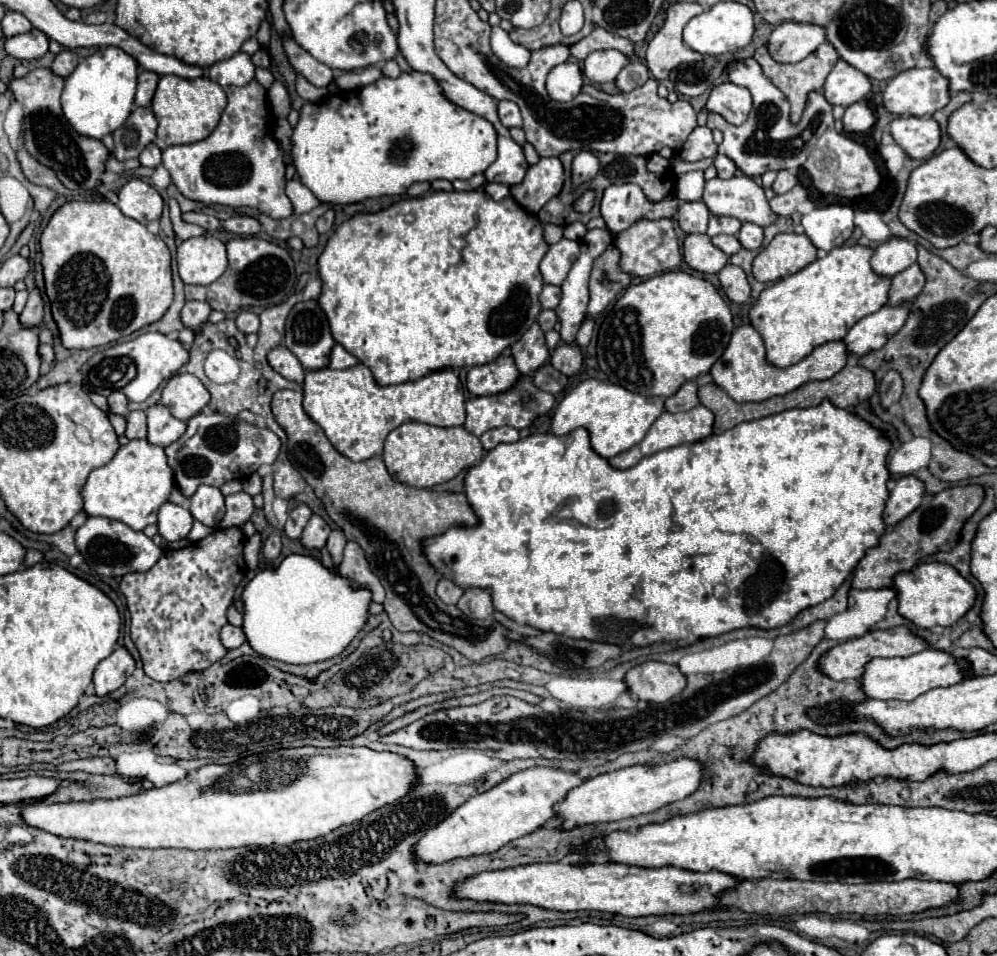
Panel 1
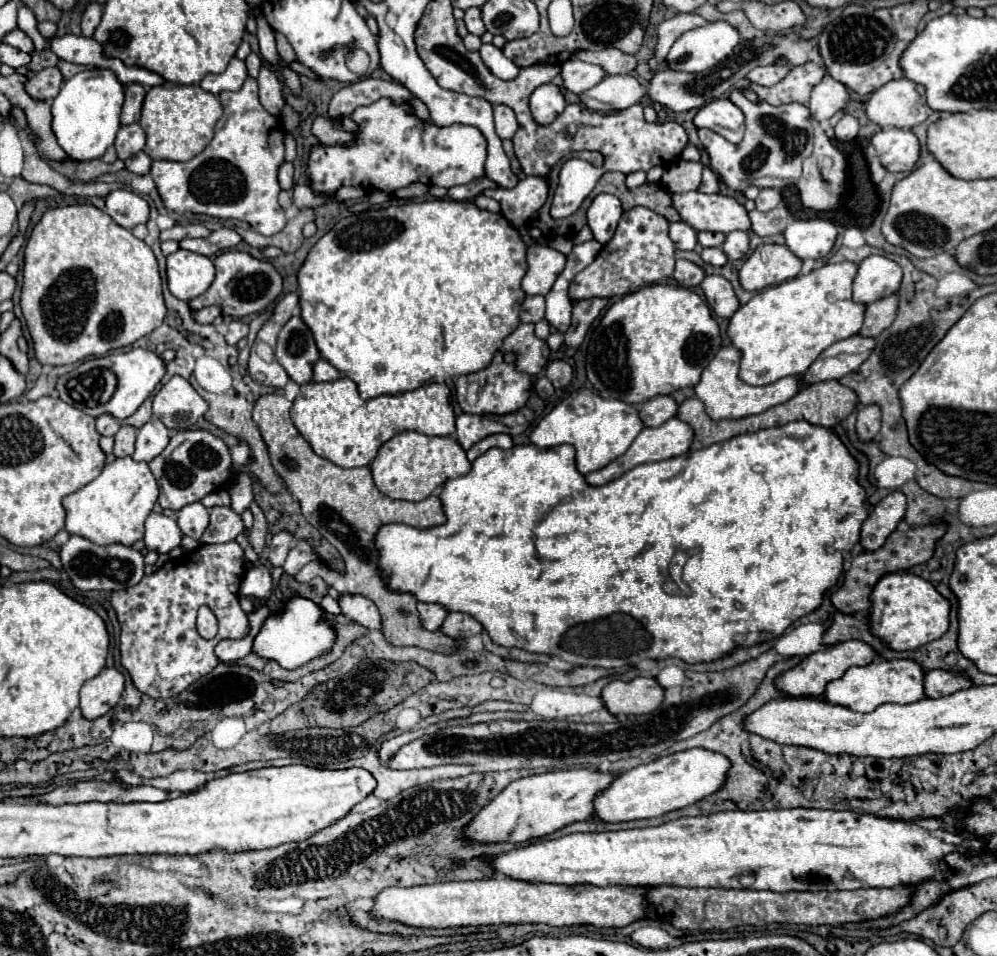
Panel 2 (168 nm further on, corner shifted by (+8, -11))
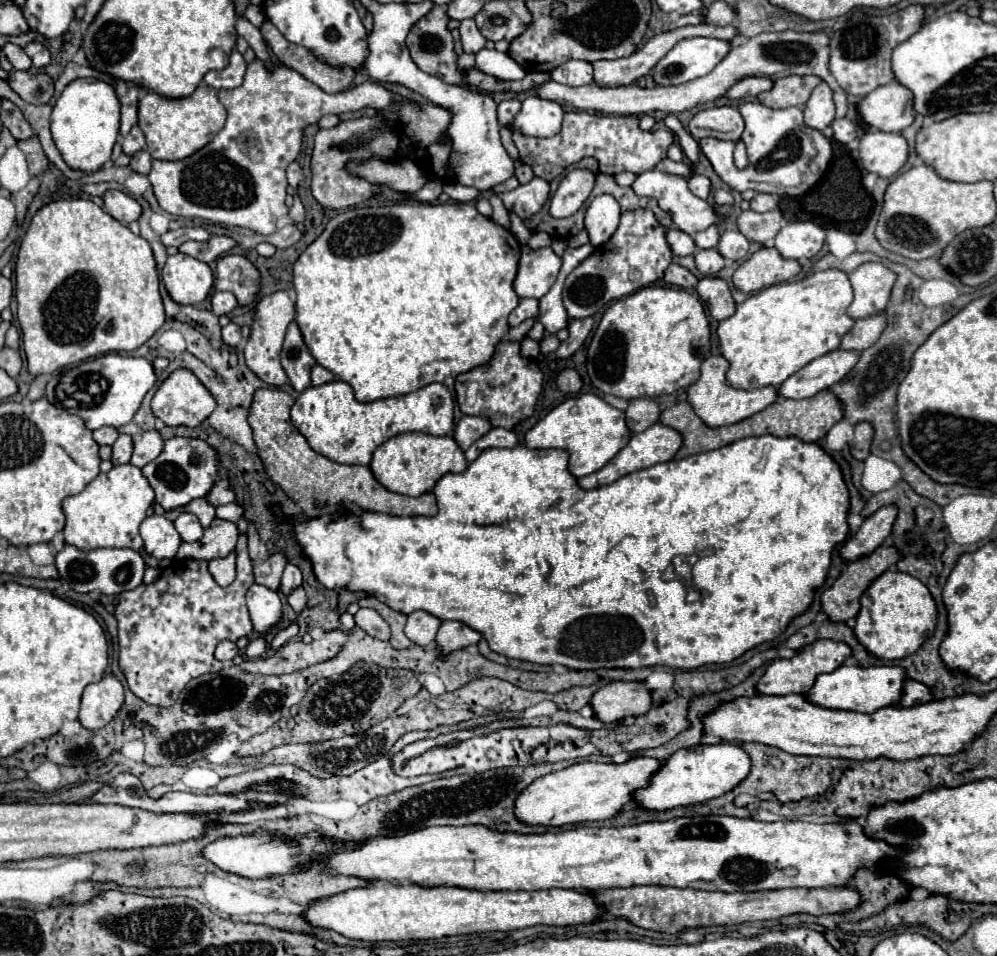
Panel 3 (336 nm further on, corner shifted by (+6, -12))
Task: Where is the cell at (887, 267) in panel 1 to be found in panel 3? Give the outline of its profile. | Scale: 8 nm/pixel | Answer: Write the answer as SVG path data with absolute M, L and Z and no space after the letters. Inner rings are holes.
M864 263L848 277L854 289L854 301L848 307L848 315L854 321L884 311L890 299L890 289L896 281L896 275L890 269L882 263Z

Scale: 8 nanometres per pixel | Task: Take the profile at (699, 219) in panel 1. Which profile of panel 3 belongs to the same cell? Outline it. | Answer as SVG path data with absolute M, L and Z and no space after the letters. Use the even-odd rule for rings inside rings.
M670 229L670 231L666 233L666 241L668 241L672 253L678 255L678 257L694 255L694 251L696 251L696 245L694 245L692 237L686 235L686 233L680 231L680 229Z

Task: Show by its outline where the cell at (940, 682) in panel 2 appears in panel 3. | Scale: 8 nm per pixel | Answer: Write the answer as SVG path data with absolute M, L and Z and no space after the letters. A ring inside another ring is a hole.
M906 679L904 681L904 697L900 697L896 707L914 707L920 703L928 703L932 699L934 699L934 695L926 685L920 685L918 681Z

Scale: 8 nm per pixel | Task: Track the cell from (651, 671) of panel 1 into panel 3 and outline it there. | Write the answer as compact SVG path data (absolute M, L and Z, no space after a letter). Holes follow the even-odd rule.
M612 681L592 695L590 705L602 723L614 723L628 715L644 715L652 705L652 697L642 683Z

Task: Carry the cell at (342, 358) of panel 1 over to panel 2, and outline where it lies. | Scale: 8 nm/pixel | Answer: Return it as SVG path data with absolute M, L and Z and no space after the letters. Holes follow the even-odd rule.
M320 358L314 364L314 382L332 382L332 380L338 380L340 376L342 374L330 362L326 362L324 358Z

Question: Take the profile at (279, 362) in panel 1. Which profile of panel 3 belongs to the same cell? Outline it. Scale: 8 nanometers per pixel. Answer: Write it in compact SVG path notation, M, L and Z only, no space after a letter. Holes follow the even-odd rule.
M276 291L272 295L266 295L256 303L256 313L254 313L254 321L250 327L252 331L244 349L244 359L250 371L254 371L264 383L272 387L282 387L284 383L288 383L288 377L280 365L280 349L284 343L286 327L290 321L294 321L294 315L296 315L294 301L288 297L286 291Z

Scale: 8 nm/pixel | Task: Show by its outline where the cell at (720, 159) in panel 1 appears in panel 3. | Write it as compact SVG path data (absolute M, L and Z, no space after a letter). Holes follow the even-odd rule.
M692 175L690 181L688 181L688 189L700 197L700 199L706 199L710 195L710 179L704 177L704 175Z

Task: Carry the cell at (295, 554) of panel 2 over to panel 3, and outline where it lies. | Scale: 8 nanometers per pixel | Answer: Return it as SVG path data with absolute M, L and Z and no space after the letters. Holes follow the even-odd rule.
M288 563L286 565L286 569L284 569L284 575L282 575L282 583L280 583L280 591L282 591L282 595L290 595L296 587L300 587L302 585L302 573L300 573L300 569L296 567L296 565L292 565L292 563Z

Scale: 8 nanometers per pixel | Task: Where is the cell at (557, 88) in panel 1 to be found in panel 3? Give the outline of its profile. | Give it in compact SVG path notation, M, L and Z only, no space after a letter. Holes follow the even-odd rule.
M528 95L510 129L520 131L528 137L552 137L562 129L562 117L564 109L558 103Z

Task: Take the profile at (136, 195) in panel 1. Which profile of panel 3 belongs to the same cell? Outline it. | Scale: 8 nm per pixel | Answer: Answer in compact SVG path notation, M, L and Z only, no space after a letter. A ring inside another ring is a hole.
M106 191L102 195L102 201L104 201L106 213L124 225L128 225L130 221L136 221L142 213L140 203L122 191Z

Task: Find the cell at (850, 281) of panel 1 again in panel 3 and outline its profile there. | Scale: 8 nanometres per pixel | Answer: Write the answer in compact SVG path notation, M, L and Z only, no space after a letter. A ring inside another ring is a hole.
M828 269L804 277L800 281L778 283L750 295L744 303L736 305L736 313L718 323L716 335L720 343L720 353L728 359L730 369L726 381L734 389L758 389L758 387L778 387L790 375L806 367L810 361L838 349L840 339L854 325L854 319L846 315L848 305L852 303L852 287L848 275L838 269Z

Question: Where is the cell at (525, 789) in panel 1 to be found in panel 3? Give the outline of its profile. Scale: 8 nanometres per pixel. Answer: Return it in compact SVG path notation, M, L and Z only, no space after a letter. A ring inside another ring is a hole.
M634 757L622 765L616 763L576 763L562 771L544 775L526 787L516 799L516 817L530 825L562 827L570 823L602 821L614 817L626 803L634 801L634 791L648 787L650 777L660 769L662 761L652 757Z

